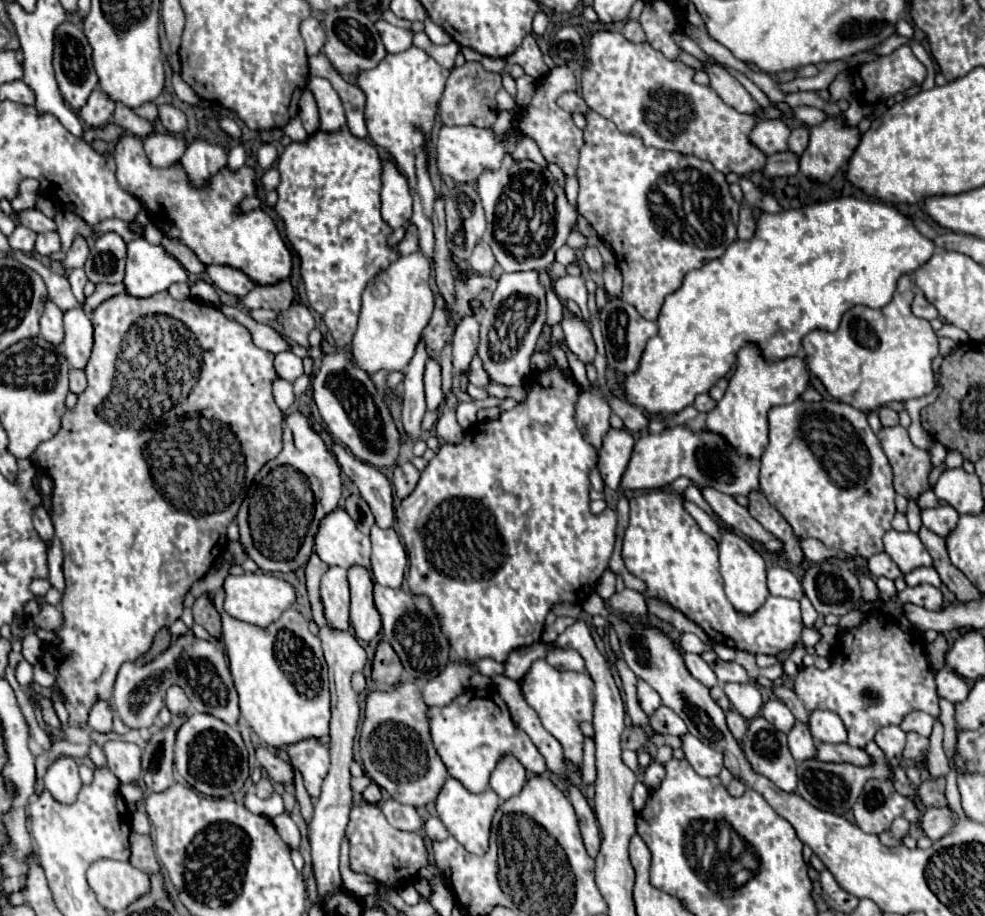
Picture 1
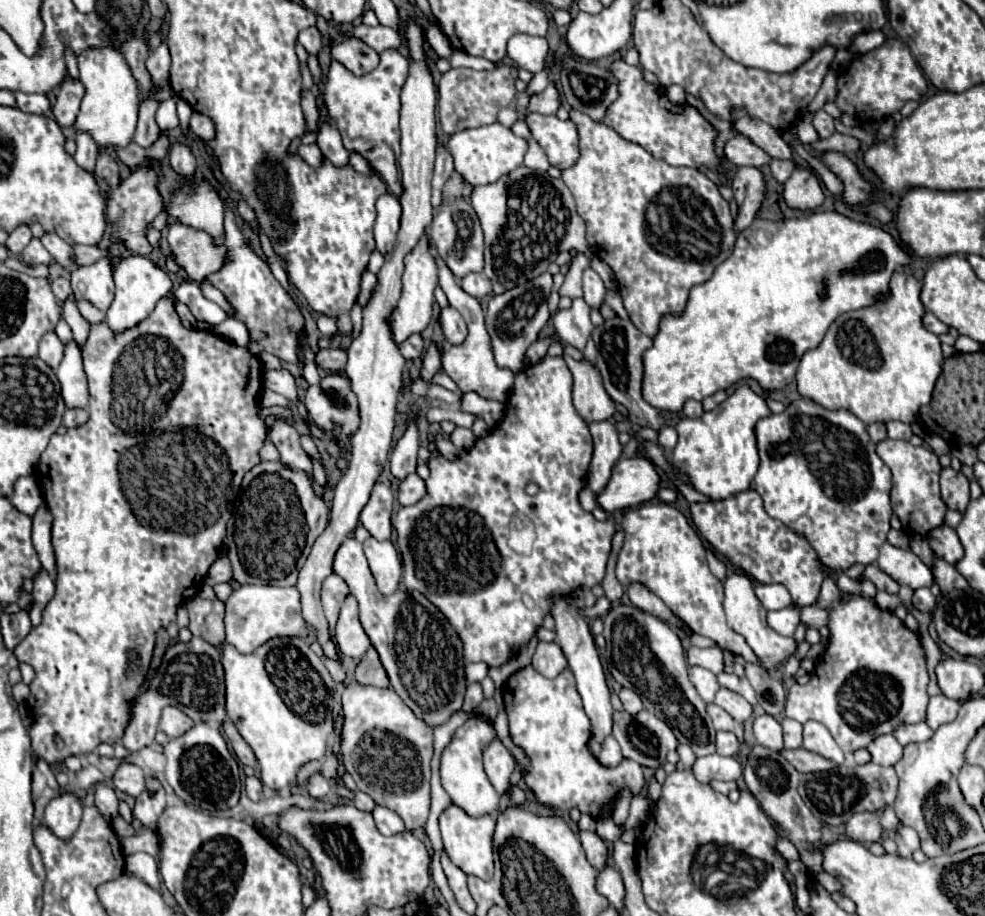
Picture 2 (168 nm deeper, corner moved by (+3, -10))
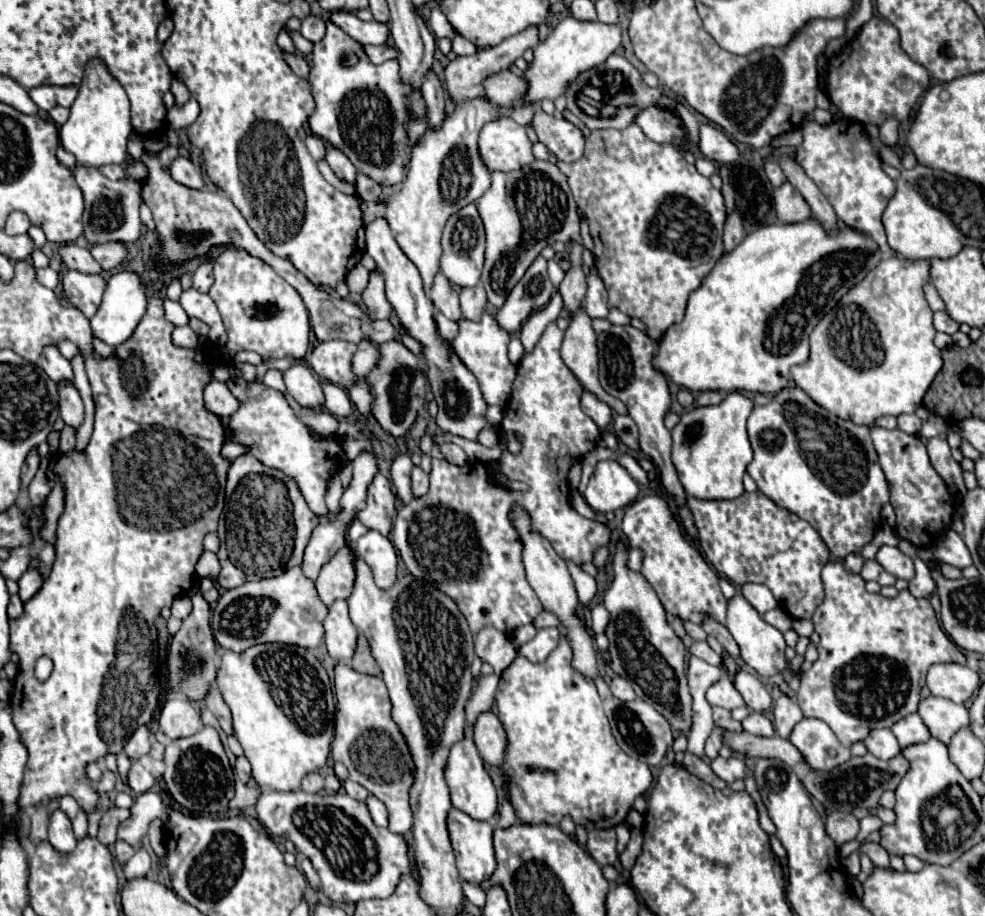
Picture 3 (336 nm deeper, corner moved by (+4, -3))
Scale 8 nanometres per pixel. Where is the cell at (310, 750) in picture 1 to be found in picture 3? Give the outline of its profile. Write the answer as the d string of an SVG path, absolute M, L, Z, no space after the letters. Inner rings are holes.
M308 773L302 783L302 789L306 793L320 793L324 789L324 779L318 773Z

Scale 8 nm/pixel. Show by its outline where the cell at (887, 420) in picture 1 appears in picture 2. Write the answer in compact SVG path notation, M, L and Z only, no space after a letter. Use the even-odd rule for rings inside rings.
M887 422L887 436L889 438L901 438L901 440L909 440L911 438L911 426L905 422Z

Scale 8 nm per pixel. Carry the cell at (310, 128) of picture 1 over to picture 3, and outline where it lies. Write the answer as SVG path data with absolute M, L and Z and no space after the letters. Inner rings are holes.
M282 51L282 59L288 63L288 67L290 67L296 75L308 77L308 63L306 63L306 59L304 59L300 53L286 53L286 51Z

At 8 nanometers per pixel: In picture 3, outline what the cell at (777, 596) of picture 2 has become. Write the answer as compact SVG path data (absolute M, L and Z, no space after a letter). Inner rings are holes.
M746 583L744 587L740 587L742 597L762 615L774 607L778 607L776 599L772 597L772 593L768 591L768 587L764 585L756 585L756 583Z

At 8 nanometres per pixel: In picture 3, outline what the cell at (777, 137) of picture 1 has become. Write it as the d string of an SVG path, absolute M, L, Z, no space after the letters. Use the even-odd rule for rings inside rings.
M700 125L700 137L698 137L698 151L718 163L734 163L738 159L736 145L716 127L712 125Z

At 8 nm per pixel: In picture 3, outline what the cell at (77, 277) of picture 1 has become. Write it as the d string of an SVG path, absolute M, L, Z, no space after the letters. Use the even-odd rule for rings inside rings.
M50 267L36 269L36 279L38 279L38 283L42 283L48 289L54 289L58 285L58 273L54 269L50 269Z

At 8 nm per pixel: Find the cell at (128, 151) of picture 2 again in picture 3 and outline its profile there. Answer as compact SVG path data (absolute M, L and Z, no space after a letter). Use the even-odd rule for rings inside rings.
M126 159L126 171L128 171L128 175L132 177L132 179L136 179L136 181L144 181L146 177L148 177L148 167L140 161L140 163L130 163L128 159Z

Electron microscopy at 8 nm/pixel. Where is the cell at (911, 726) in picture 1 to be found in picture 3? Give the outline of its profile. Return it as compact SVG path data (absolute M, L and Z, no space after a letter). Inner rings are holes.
M912 713L912 715L904 717L900 723L896 723L892 727L892 733L896 735L902 749L910 747L910 745L916 745L916 743L926 743L930 739L928 727L924 727L918 713Z

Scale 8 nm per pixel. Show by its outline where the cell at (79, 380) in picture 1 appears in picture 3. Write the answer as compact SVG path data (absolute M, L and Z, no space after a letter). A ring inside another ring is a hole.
M66 425L66 427L62 429L62 433L60 433L60 447L58 447L58 453L60 453L60 455L72 453L74 443L76 443L76 431Z

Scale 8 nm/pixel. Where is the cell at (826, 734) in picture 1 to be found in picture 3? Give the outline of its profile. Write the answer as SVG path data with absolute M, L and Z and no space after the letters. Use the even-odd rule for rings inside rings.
M802 719L794 729L792 729L792 733L790 733L790 743L802 753L802 757L804 757L804 761L806 761L806 765L812 769L812 771L832 771L834 767L838 767L838 765L842 765L844 761L848 761L850 759L850 751L836 739L836 735L832 733L832 729L824 723L824 721L820 721L820 719ZM828 749L836 749L836 757L830 757L826 751Z

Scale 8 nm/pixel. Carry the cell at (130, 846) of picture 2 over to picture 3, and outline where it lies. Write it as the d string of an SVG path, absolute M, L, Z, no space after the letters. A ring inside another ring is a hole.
M116 841L116 845L114 845L114 857L116 857L116 861L124 867L126 865L126 861L130 859L134 855L134 847L128 847L128 843L124 843L124 841Z

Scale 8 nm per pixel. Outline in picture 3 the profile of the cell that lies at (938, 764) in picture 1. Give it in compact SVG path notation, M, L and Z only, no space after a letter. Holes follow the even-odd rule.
M932 695L920 701L918 715L922 717L930 735L946 745L960 727L968 725L968 709L964 705L948 703L948 699L940 699Z

